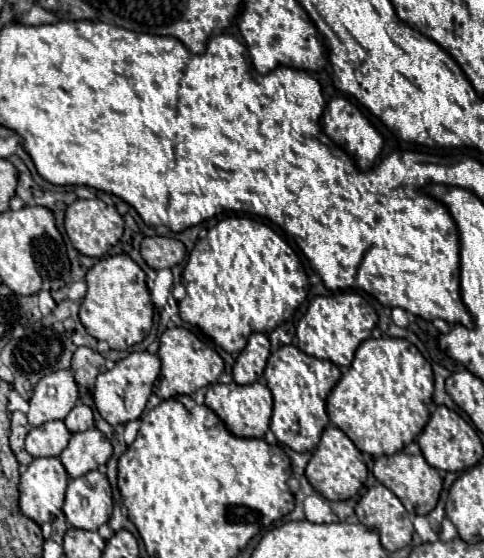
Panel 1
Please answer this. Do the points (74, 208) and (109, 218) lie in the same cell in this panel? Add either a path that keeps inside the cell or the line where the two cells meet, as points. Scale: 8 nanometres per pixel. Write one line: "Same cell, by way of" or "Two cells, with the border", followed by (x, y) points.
Same cell, by way of (109, 215)

